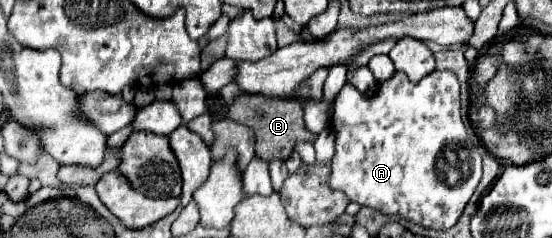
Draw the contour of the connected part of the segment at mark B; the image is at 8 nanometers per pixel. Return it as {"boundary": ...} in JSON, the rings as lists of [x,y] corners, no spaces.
{"boundary":[[[240,94],[228,106],[230,120],[238,124],[246,124],[256,134],[256,158],[272,162],[272,160],[286,160],[298,140],[314,140],[316,136],[310,134],[302,120],[302,102],[298,98],[270,98],[260,94]]]}

